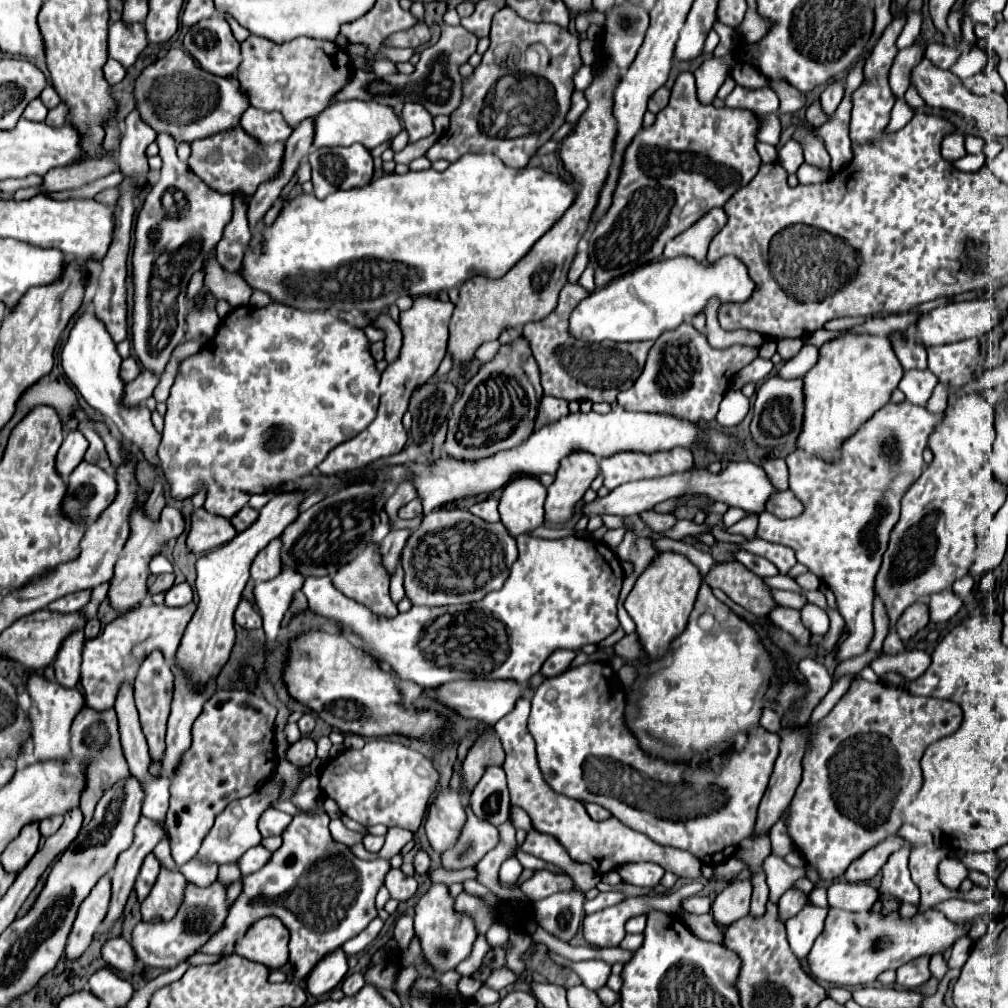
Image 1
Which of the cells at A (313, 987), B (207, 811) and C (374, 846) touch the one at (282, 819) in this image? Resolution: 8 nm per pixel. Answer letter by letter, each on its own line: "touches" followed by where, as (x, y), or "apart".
A: apart
B: apart
C: apart

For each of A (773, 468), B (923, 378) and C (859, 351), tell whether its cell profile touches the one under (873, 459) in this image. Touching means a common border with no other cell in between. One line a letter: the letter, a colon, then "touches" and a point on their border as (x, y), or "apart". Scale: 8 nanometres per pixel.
A: touches (787, 473)
B: touches (914, 404)
C: touches (844, 441)

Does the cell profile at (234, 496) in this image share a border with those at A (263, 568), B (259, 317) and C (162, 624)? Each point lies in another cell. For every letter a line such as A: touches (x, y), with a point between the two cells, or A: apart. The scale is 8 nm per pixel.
A: apart
B: touches (229, 488)
C: apart

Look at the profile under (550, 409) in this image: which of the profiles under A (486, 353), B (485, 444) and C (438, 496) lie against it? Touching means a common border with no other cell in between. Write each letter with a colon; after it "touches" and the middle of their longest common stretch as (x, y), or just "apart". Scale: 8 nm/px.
A: apart
B: touches (535, 416)
C: touches (550, 423)

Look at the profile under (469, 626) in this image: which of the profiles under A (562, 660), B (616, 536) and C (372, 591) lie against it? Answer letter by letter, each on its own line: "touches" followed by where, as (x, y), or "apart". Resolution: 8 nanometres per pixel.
A: touches (554, 651)
B: touches (605, 544)
C: touches (360, 603)

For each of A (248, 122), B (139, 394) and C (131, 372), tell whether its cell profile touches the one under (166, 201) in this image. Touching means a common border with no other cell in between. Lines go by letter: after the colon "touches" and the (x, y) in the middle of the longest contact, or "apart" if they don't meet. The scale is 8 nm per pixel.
A: apart
B: touches (150, 371)
C: touches (137, 361)

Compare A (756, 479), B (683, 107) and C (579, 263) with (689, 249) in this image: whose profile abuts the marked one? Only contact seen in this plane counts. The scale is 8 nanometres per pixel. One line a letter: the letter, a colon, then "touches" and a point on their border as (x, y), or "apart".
A: apart
B: touches (687, 228)
C: apart

